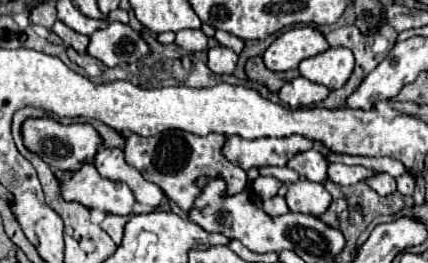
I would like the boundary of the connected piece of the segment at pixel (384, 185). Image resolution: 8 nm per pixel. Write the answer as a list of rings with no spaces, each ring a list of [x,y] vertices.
[[[378,174],[374,178],[368,178],[366,184],[376,190],[380,196],[388,196],[388,194],[394,194],[398,188],[396,188],[396,180],[390,176],[390,174]]]

